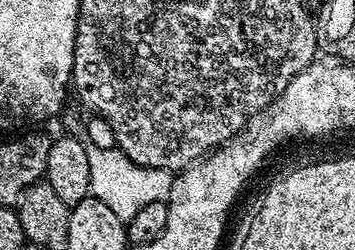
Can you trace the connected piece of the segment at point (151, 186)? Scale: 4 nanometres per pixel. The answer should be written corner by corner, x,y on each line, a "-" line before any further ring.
87,147
87,158
90,159
90,188
91,195
99,198
99,202
115,213
118,218
128,221
148,206
150,202
168,201
169,191
173,185
174,173
165,168
148,168
139,166
127,158
120,147
94,148

